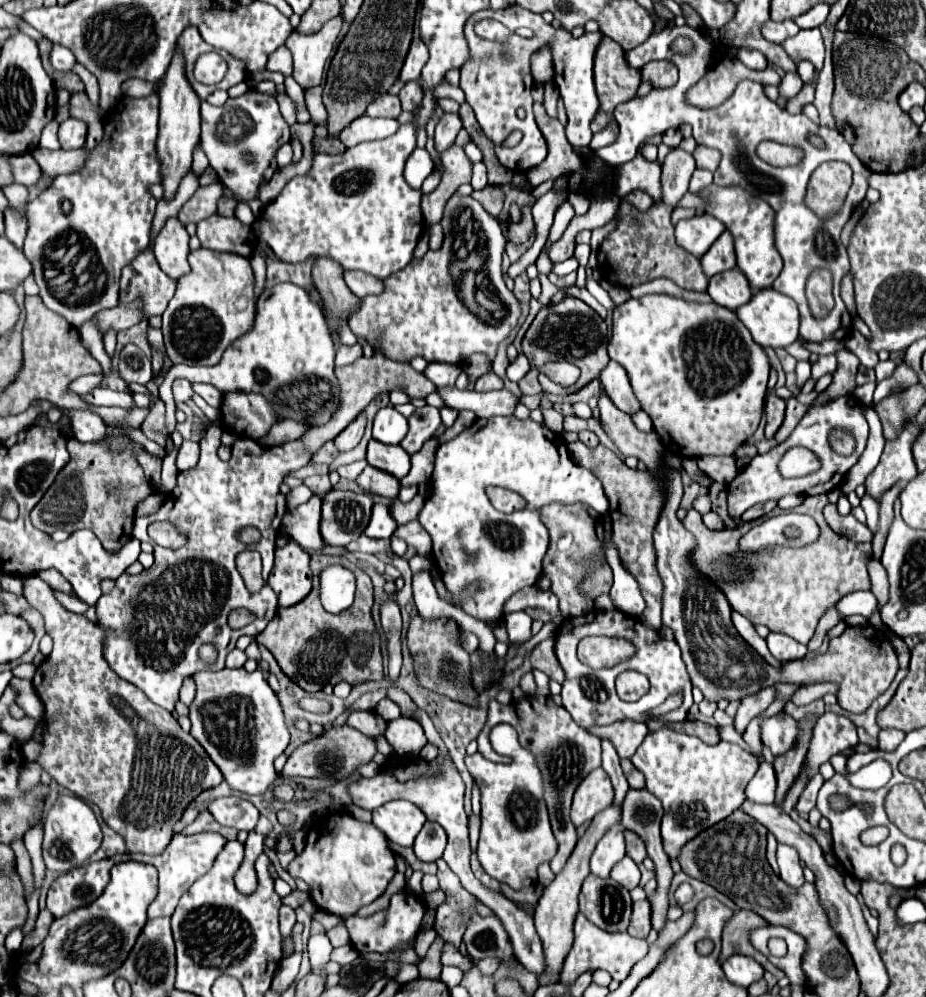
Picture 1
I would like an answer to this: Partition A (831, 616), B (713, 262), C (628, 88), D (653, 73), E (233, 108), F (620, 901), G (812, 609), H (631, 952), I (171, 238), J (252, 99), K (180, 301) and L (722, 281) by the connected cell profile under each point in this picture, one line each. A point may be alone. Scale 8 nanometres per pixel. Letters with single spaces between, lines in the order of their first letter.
A
B
C
D
E J
F
G
H
I
K
L

